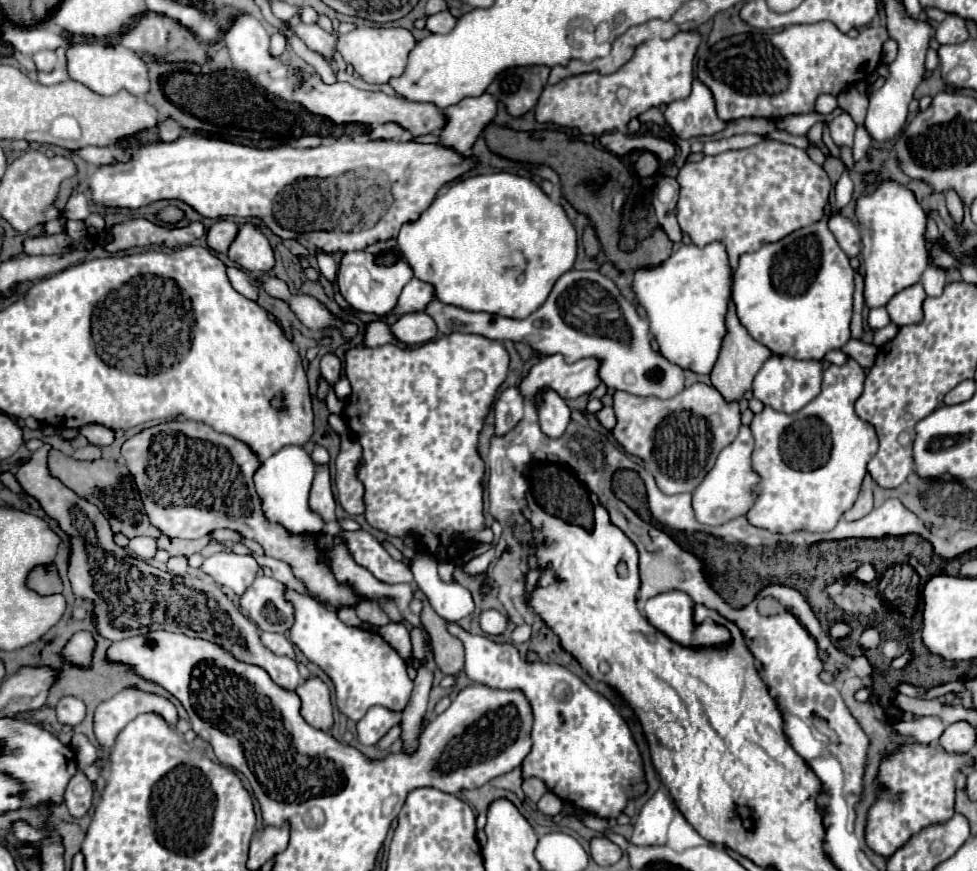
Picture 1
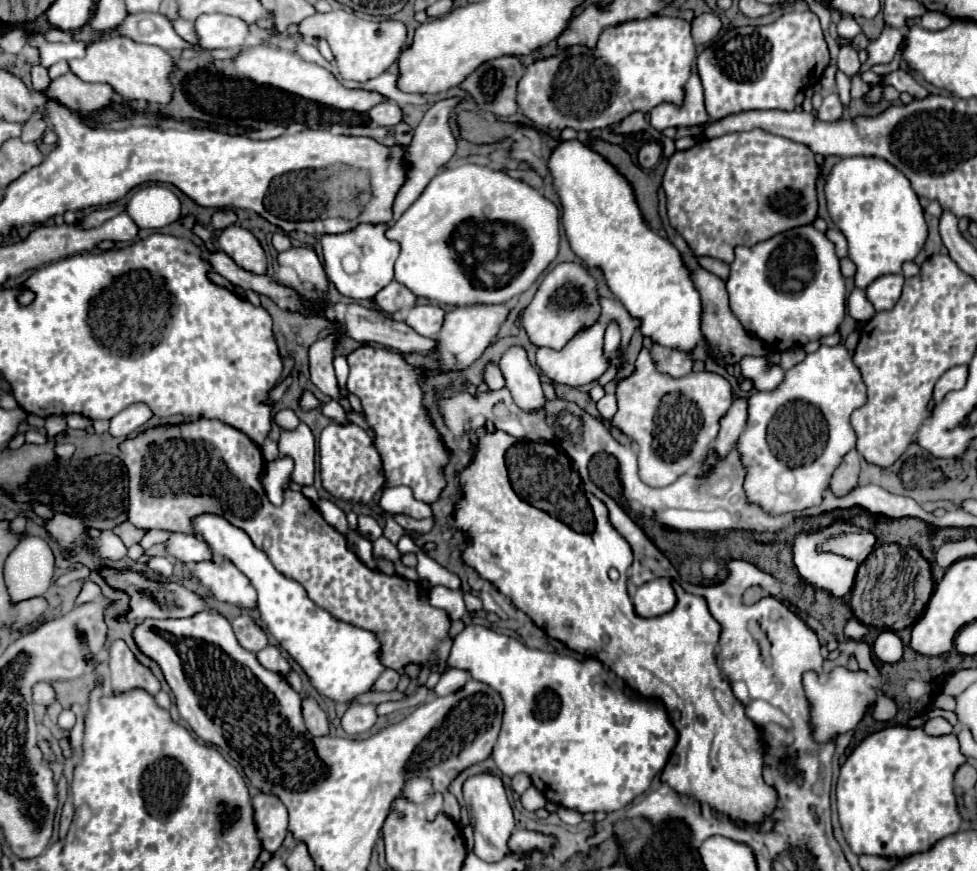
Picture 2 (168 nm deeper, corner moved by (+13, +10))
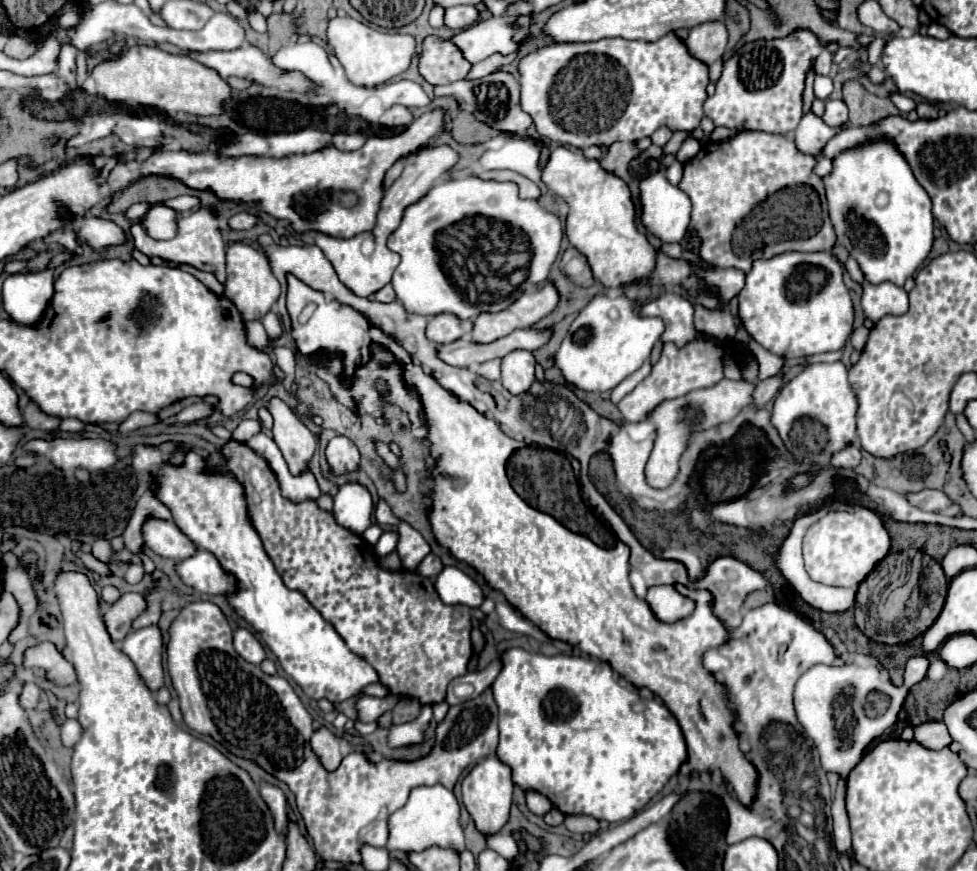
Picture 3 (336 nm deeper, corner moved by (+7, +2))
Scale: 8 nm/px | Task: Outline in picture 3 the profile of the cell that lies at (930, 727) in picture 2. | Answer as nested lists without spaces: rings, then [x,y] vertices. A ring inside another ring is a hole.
[[[928,721],[914,727],[914,741],[926,749],[944,749],[952,743],[952,737],[942,721]]]

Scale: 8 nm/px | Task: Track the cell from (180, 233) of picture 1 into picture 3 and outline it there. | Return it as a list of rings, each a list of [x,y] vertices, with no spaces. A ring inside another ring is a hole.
[[[272,311],[262,319],[262,325],[264,325],[264,329],[266,329],[266,333],[268,333],[268,337],[270,337],[272,341],[282,335],[282,325],[280,325],[278,317],[276,317]]]

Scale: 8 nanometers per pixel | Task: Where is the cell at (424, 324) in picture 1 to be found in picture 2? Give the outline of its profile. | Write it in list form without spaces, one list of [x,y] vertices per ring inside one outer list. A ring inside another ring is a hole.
[[[416,305],[408,311],[404,323],[424,337],[436,337],[444,321],[444,311],[434,305]]]

